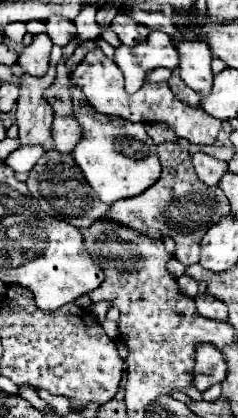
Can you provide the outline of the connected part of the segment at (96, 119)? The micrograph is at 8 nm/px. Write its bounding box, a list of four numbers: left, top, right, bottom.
[67,78,161,204]

